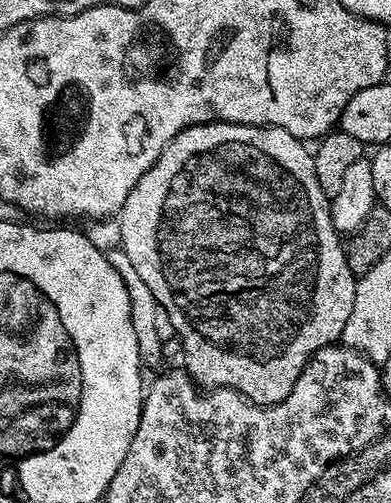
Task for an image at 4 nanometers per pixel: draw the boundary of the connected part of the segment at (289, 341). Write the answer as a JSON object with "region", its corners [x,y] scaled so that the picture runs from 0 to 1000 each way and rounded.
{"region":[[[504,245],[473,252],[427,288],[419,304],[409,304],[389,336],[348,360],[348,376],[327,384],[327,400],[317,400],[297,433],[312,465],[309,495],[327,503],[327,519],[348,527],[348,543],[358,543],[368,567],[389,575],[389,590],[407,612],[437,632],[453,672],[465,674],[465,698],[476,704],[471,734],[509,771],[586,769],[645,801],[721,801],[737,781],[747,781],[783,720],[821,690],[841,690],[872,676],[880,646],[890,646],[890,630],[900,630],[900,606],[910,606],[916,555],[885,517],[887,493],[849,447],[844,396],[818,376],[818,360],[808,360],[795,294],[775,278],[747,272],[747,264],[714,252],[647,252],[621,245]]]}

